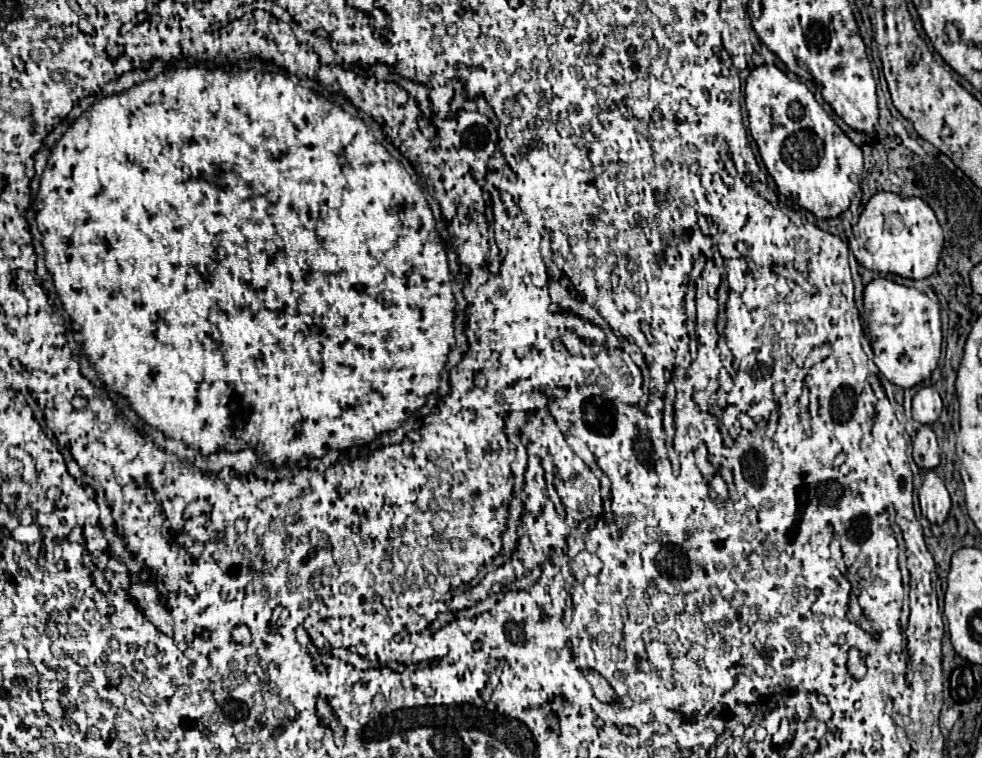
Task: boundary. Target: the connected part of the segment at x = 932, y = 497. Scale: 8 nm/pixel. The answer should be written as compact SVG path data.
M930 470L924 476L918 496L920 496L922 514L928 518L928 522L942 524L948 516L948 510L950 510L950 494L934 470Z

